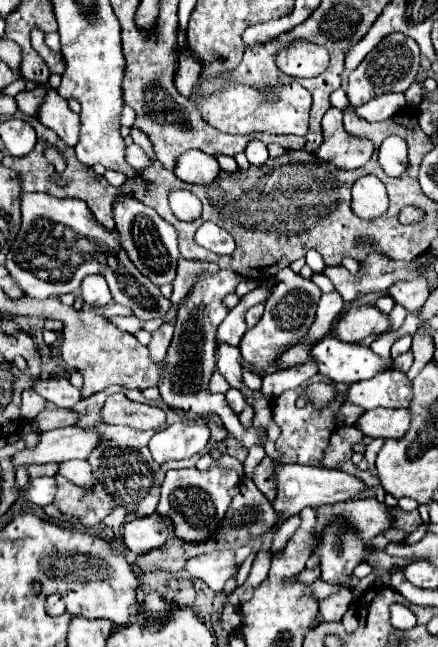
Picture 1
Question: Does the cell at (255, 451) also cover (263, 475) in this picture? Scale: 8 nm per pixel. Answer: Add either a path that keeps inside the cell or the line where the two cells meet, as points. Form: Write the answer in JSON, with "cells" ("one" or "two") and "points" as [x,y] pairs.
{"cells":"two","points":[[252,477],[254,475],[254,470],[258,467],[258,464],[260,464],[260,462],[264,459],[264,456],[267,455]]}

